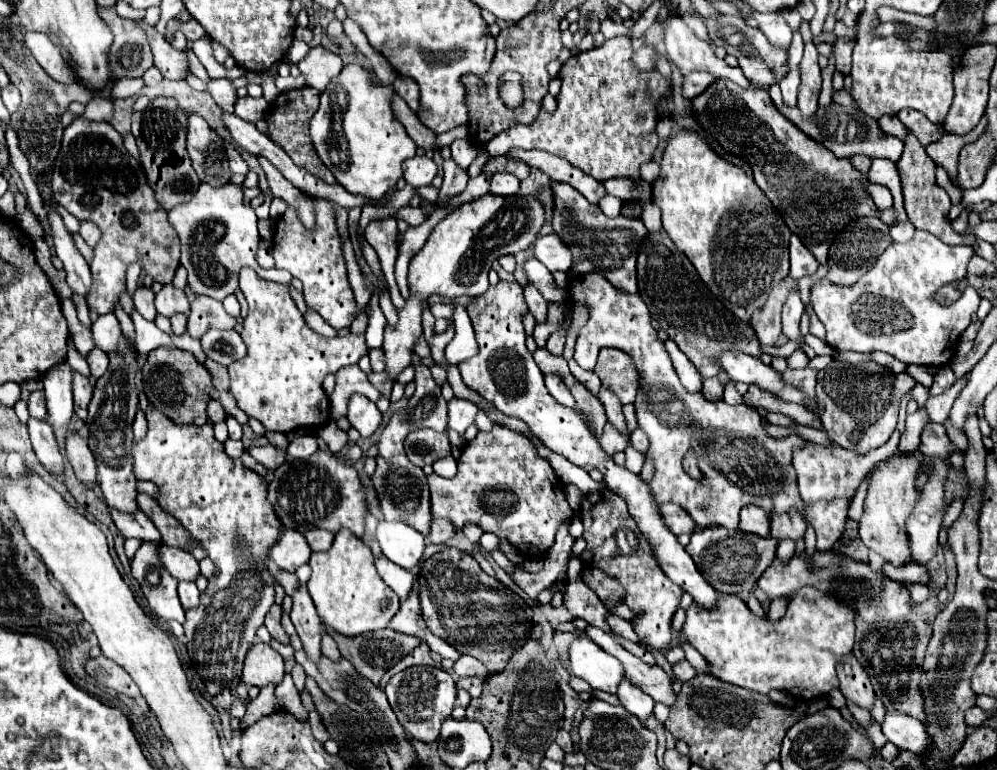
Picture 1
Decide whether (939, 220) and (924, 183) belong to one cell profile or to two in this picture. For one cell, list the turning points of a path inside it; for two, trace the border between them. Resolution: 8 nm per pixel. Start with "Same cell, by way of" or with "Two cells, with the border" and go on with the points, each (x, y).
Same cell, by way of (929, 202)

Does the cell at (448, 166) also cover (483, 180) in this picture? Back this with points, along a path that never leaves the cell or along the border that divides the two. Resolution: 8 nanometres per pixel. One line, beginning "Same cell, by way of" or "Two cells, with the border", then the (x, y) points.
Two cells, with the border (444, 207), (452, 198), (465, 191), (470, 180)

